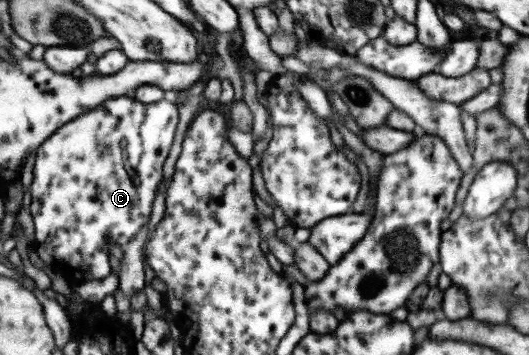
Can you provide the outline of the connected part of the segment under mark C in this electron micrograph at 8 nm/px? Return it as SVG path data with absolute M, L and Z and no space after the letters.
M123 94L68 122L40 146L32 166L29 210L35 226L34 250L47 267L68 282L79 285L85 280L111 276L114 272L109 264L111 248L115 244L123 248L149 220L162 164L174 141L175 124L177 107L174 103L165 99L142 103Z

